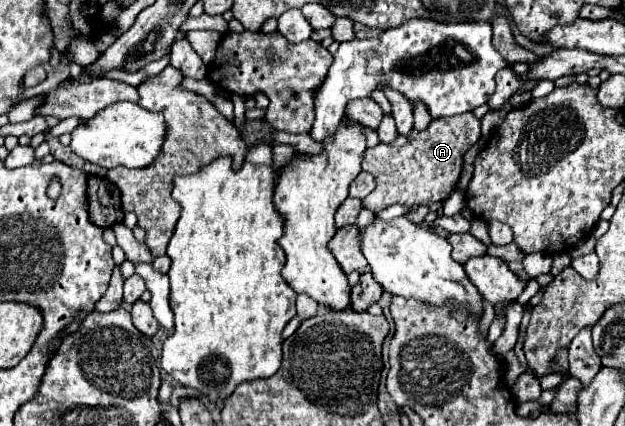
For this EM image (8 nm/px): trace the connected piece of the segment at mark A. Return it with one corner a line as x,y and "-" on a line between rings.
473,114
453,118
437,118
425,130
413,128
409,138
397,134
395,142
379,142
365,150
363,170
375,176
375,190
363,198
363,206
371,212
381,212
393,204
411,208
413,204
429,206
431,202
445,200
459,182
463,154
481,138
481,122

